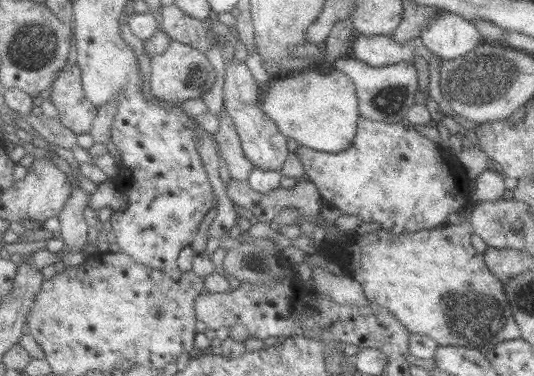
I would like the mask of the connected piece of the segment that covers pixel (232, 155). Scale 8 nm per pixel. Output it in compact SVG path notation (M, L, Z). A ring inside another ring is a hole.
M222 110L219 114L218 130L211 134L212 138L214 138L215 149L218 150L217 154L224 161L226 169L228 169L230 180L246 181L249 172L255 168L254 164L242 154L242 146L240 146L230 116L225 110Z

